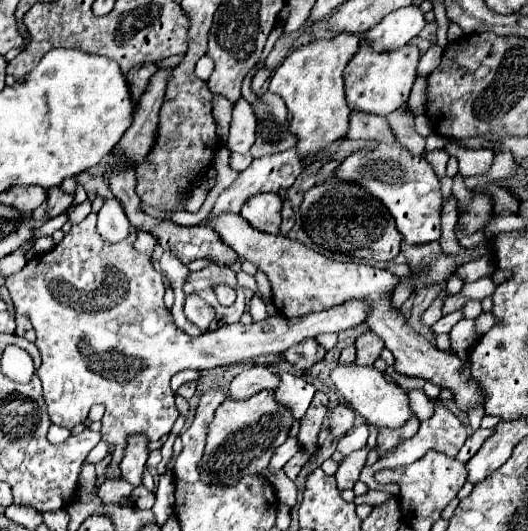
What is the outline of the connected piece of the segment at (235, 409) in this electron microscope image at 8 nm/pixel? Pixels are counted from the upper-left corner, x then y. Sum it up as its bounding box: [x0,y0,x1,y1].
[199,389,297,509]

